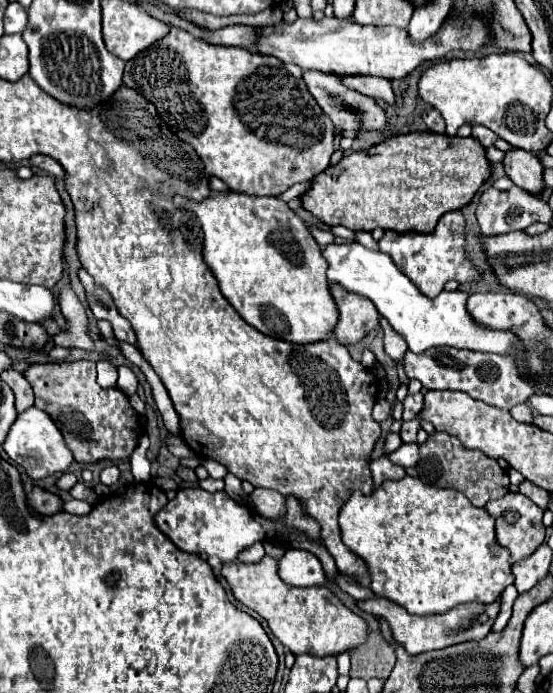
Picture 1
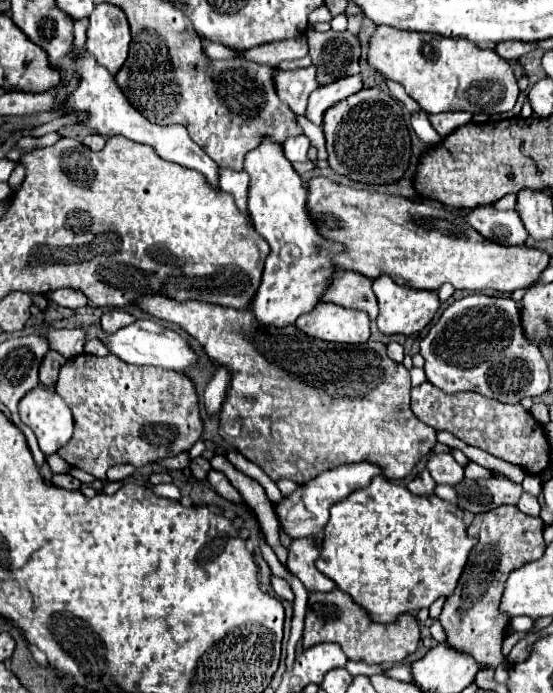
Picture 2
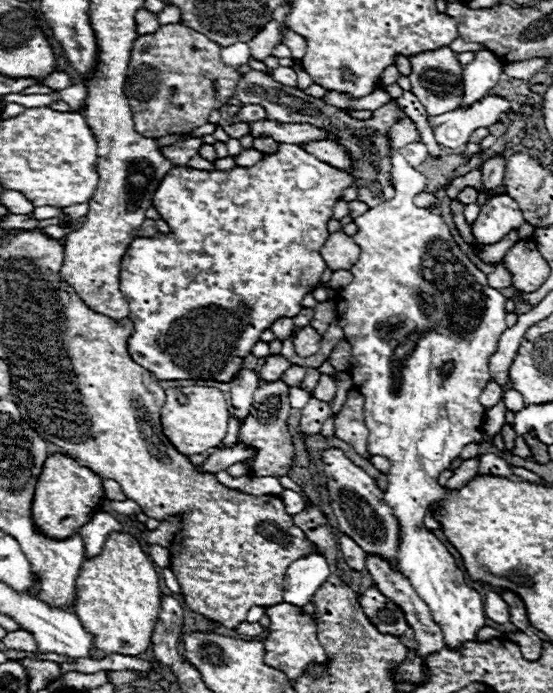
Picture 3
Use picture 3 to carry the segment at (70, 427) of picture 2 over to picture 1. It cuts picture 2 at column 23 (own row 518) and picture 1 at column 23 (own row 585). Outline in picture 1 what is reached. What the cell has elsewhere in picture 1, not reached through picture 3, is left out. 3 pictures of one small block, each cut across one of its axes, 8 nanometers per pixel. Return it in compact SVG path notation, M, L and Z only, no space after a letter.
M30 406L26 412L18 414L18 418L12 424L12 428L10 428L10 432L8 432L8 436L6 436L2 446L4 446L6 454L16 464L24 466L28 476L34 478L34 480L46 478L46 476L50 476L54 472L64 472L74 460L72 452L68 450L62 434L60 434L60 430L56 428L54 420L46 412L38 410L36 406Z

